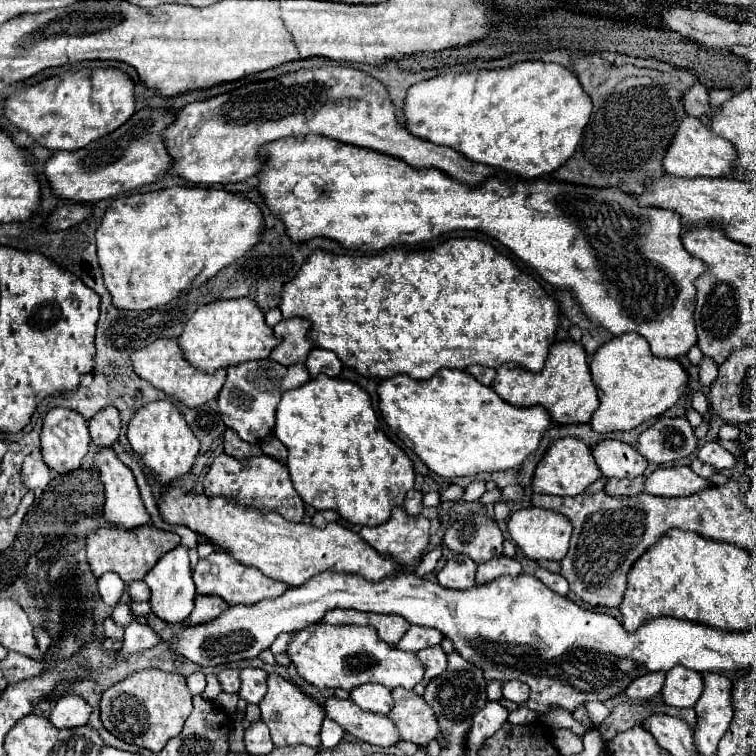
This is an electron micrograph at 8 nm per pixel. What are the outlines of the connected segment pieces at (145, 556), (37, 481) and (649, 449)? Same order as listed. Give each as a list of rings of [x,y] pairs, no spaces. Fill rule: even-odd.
[[[141,525],[139,529],[93,529],[87,535],[87,561],[95,577],[101,577],[107,571],[117,573],[125,583],[141,581],[147,571],[171,549],[179,545],[179,535],[173,531],[159,529],[155,525]]]
[[[25,457],[23,461],[23,469],[21,469],[21,481],[27,489],[45,489],[51,481],[51,471],[49,467],[35,457]]]
[[[663,417],[639,435],[637,451],[657,465],[689,457],[697,449],[697,437],[685,417]]]

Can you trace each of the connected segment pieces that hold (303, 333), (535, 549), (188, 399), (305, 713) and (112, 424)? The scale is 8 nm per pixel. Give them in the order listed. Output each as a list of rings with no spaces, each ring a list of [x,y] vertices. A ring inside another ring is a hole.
[[[293,317],[283,319],[275,325],[275,335],[279,337],[279,345],[271,351],[269,359],[275,359],[281,365],[293,365],[297,361],[305,361],[313,343],[309,341],[311,321]]]
[[[525,507],[515,511],[509,517],[509,535],[517,543],[517,547],[533,561],[539,559],[553,559],[561,561],[569,549],[569,539],[571,539],[571,521],[563,517],[561,513],[555,513],[551,509],[539,509],[539,507]]]
[[[159,337],[153,343],[149,343],[147,347],[133,351],[131,353],[131,361],[133,361],[135,373],[141,379],[149,381],[151,385],[161,389],[169,397],[175,397],[177,401],[185,403],[187,407],[199,407],[199,405],[205,405],[207,401],[215,399],[219,389],[225,383],[225,369],[219,369],[217,373],[205,373],[205,371],[195,369],[183,357],[183,351],[181,351],[177,339],[173,339],[173,337]]]
[[[269,675],[267,687],[269,687],[267,695],[259,703],[259,707],[261,707],[261,721],[265,721],[269,725],[275,747],[299,745],[299,743],[305,743],[311,747],[321,747],[319,733],[321,733],[321,723],[325,719],[325,709],[317,701],[313,701],[311,697],[301,693],[293,683],[289,683],[281,675]]]
[[[101,409],[91,421],[89,421],[89,433],[97,447],[111,447],[119,439],[121,419],[117,409]]]

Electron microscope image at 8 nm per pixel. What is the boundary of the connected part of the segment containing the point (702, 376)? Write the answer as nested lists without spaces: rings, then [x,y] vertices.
[[[703,357],[703,361],[699,363],[699,383],[703,387],[711,387],[715,379],[717,379],[717,365],[711,359]]]

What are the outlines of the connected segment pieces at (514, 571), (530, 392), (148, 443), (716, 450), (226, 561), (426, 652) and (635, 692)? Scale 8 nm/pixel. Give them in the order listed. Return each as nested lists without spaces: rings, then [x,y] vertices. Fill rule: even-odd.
[[[501,555],[501,557],[489,559],[487,563],[481,563],[479,569],[477,569],[477,579],[475,581],[479,585],[483,585],[483,583],[489,583],[489,581],[497,579],[499,575],[511,575],[513,577],[513,575],[519,575],[519,573],[521,573],[519,561]]]
[[[557,343],[551,347],[549,357],[545,361],[543,371],[529,373],[518,369],[513,362],[503,363],[497,367],[495,375],[495,393],[509,405],[515,407],[531,407],[541,405],[547,409],[549,417],[557,425],[571,425],[571,423],[589,423],[593,411],[597,409],[597,389],[589,375],[587,353],[577,343]]]
[[[169,399],[143,405],[129,423],[127,439],[133,447],[133,451],[151,469],[151,473],[159,485],[169,485],[169,483],[181,479],[185,473],[189,473],[193,467],[193,461],[199,453],[197,437],[189,429],[187,421],[179,413],[179,409]]]
[[[717,441],[705,443],[705,445],[699,449],[697,457],[699,457],[703,463],[711,465],[713,469],[717,469],[717,471],[729,469],[729,467],[735,465],[735,457],[733,457],[729,451],[725,451]]]
[[[213,551],[209,557],[199,559],[197,569],[193,571],[193,581],[197,585],[197,593],[219,595],[229,605],[253,603],[253,601],[261,601],[263,597],[279,597],[289,589],[287,583],[273,581],[263,573],[259,573],[259,569],[247,569],[245,565],[239,565],[235,559],[227,557],[227,553],[219,553],[219,551]]]
[[[439,645],[435,649],[423,649],[423,651],[419,651],[417,657],[421,659],[421,663],[425,667],[425,681],[435,679],[447,667],[447,655],[443,653],[443,649]]]
[[[655,671],[655,673],[647,673],[643,677],[637,677],[627,689],[625,693],[629,695],[629,699],[633,701],[647,701],[653,695],[657,695],[663,689],[663,681],[665,681],[665,673],[663,671]]]

